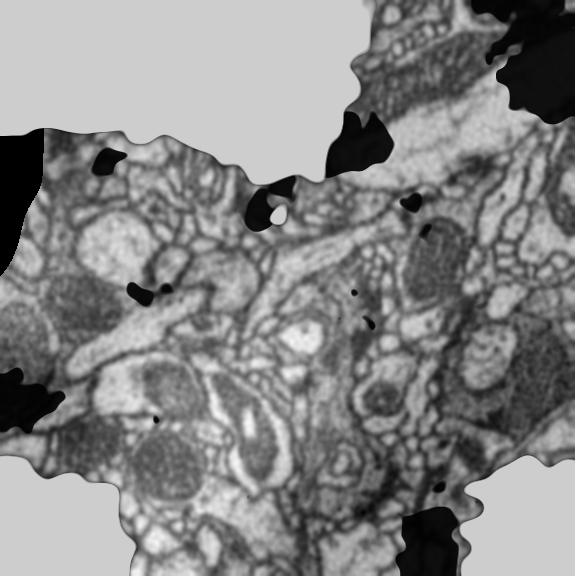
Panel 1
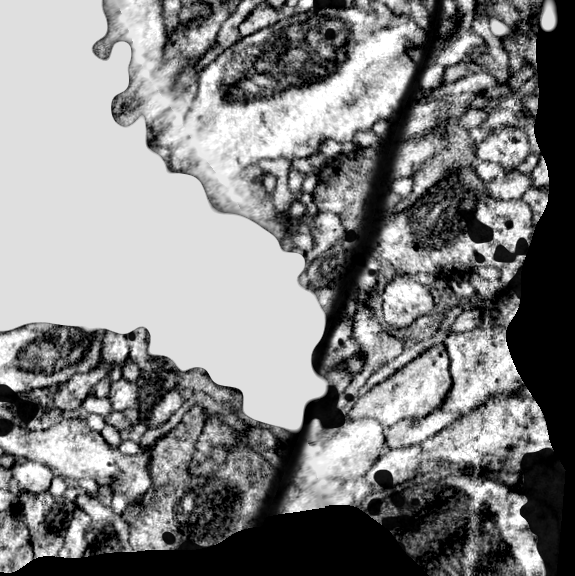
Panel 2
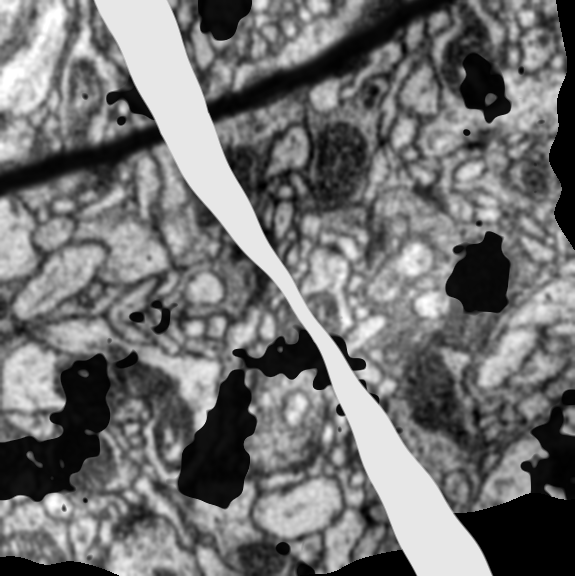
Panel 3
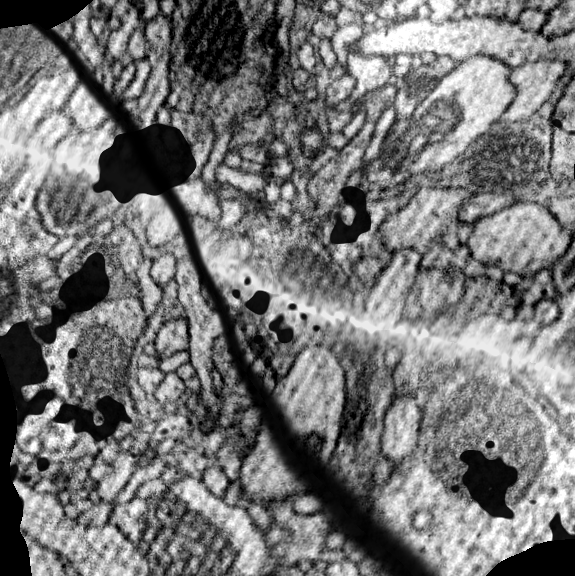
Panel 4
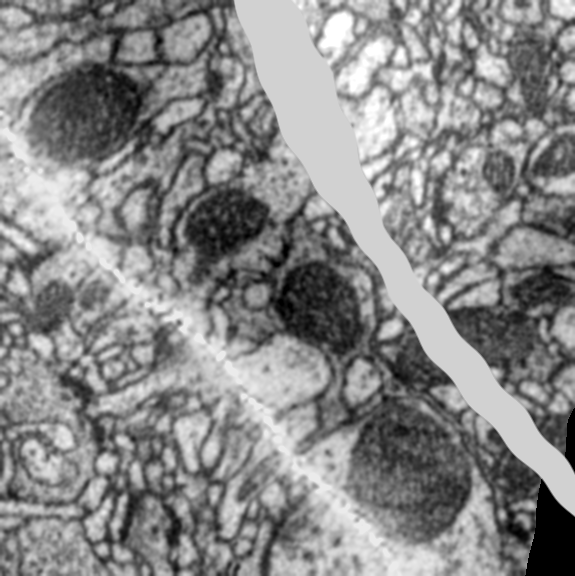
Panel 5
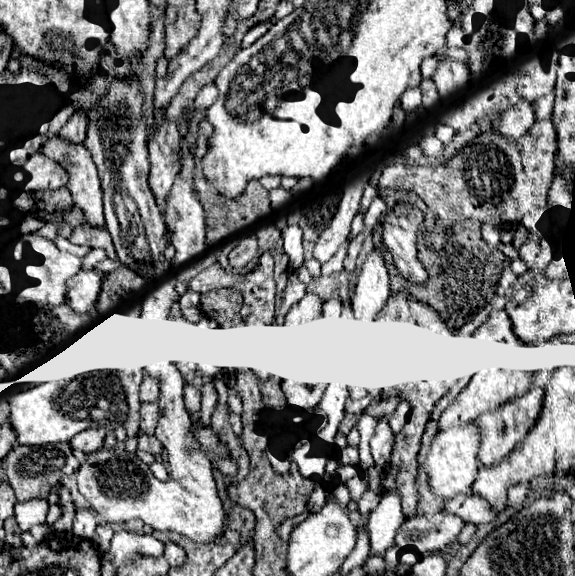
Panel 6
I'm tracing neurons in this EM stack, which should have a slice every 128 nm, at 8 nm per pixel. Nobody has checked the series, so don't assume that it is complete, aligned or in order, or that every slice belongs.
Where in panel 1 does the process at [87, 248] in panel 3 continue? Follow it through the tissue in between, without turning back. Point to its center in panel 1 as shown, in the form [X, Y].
[145, 327]

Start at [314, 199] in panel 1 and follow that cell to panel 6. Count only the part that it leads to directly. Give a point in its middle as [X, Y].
[223, 219]

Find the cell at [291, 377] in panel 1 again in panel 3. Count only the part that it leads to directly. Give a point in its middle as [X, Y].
[217, 324]

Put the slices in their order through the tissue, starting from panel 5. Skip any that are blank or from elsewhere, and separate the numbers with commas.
5, 4, 2, 6, 1, 3

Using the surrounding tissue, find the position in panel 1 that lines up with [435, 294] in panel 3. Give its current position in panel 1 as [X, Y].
[496, 390]

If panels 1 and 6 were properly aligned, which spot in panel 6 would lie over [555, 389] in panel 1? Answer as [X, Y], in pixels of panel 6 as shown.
[480, 296]

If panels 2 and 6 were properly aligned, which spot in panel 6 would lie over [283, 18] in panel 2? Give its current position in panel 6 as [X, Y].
[274, 28]

